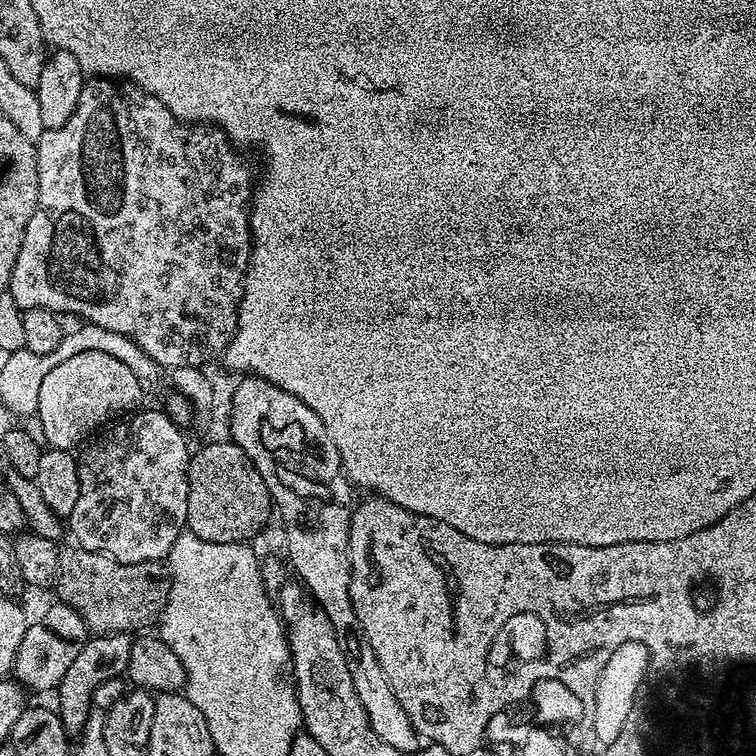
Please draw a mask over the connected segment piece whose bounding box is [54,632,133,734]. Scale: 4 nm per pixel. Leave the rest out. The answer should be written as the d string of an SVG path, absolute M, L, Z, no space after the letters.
M127 632L106 634L105 636L93 635L82 646L82 650L78 650L78 658L74 658L70 670L66 670L60 687L54 692L57 704L55 707L58 709L60 721L64 723L64 728L68 733L81 732L84 723L88 721L89 714L94 711L92 692L98 690L98 686L102 686L102 682L115 680L127 673L132 641L133 637Z

